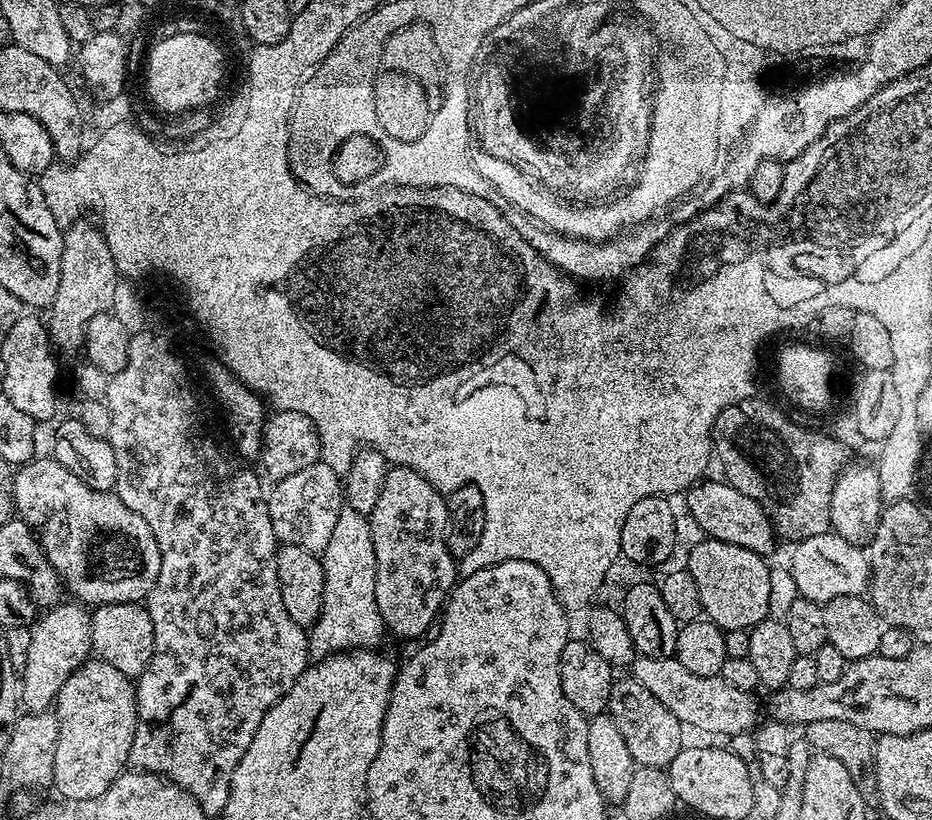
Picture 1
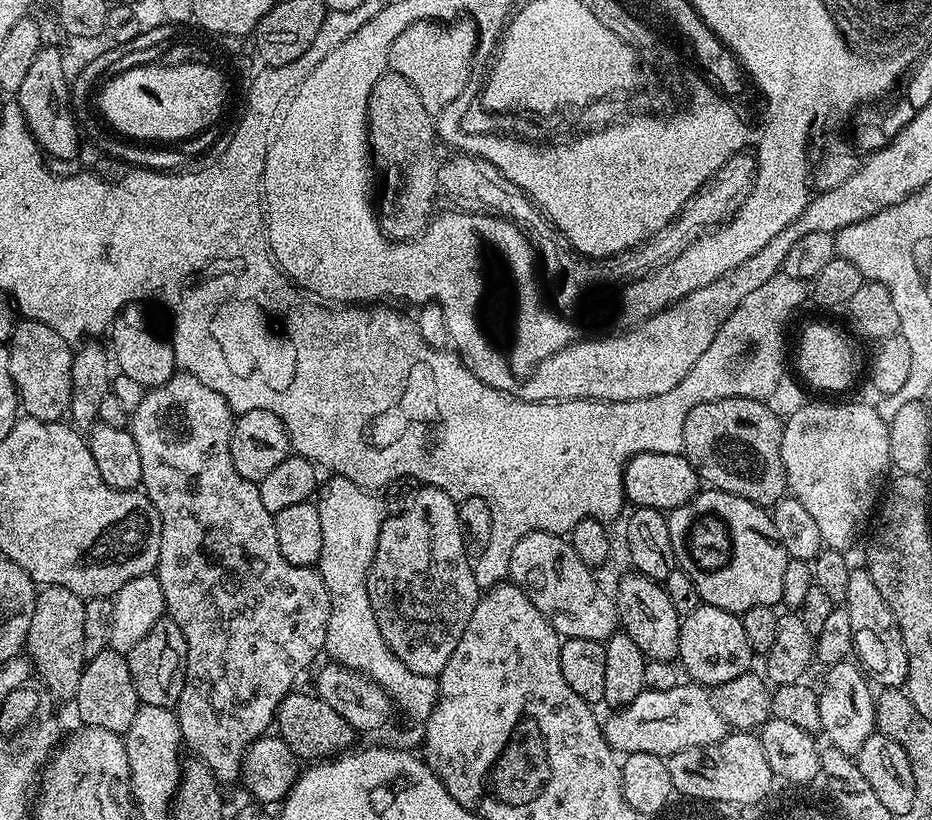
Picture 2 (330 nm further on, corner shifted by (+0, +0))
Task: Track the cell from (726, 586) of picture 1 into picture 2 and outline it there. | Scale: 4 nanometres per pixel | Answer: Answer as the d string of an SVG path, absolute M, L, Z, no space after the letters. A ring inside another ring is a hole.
M705 487L690 502L667 513L670 546L674 546L676 562L683 572L690 574L690 582L698 586L703 603L718 606L727 612L743 614L750 606L776 606L782 601L782 577L789 557L778 542L769 509L759 508L738 494L726 494L717 488Z

